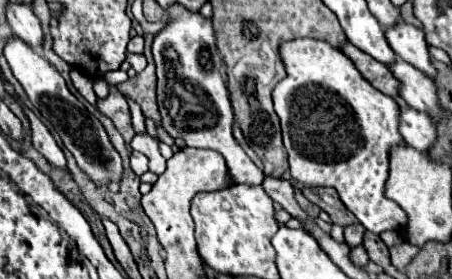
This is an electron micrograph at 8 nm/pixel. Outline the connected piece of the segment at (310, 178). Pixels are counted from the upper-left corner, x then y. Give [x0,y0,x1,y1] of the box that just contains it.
[273,39,405,231]

